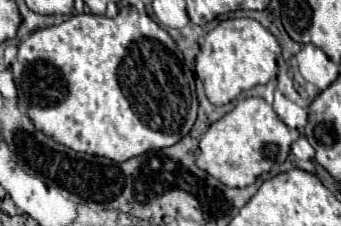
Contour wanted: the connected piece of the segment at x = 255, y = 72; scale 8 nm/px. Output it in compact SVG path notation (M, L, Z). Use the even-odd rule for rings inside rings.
M247 17L225 19L205 35L201 51L196 57L195 74L203 81L207 99L213 105L225 105L233 101L241 91L275 79L279 53L279 41L259 21Z

